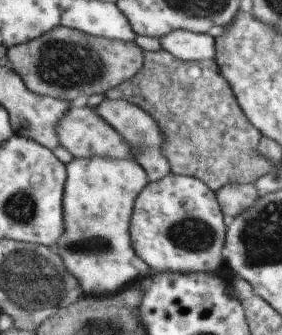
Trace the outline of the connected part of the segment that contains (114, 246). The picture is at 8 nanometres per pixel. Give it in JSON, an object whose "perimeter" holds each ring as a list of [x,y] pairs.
{"perimeter":[[[74,157],[66,163],[65,171],[70,171],[66,181],[66,239],[54,243],[51,249],[62,259],[66,271],[76,279],[78,287],[86,295],[108,295],[123,290],[128,283],[134,283],[138,269],[132,265],[136,257],[129,237],[129,222],[137,196],[146,186],[148,176],[136,161],[125,159],[107,159],[106,157]]]}

